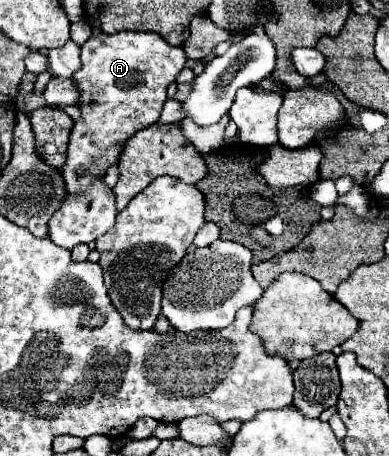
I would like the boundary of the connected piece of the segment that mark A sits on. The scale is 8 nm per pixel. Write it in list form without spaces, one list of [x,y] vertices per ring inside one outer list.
[[[119,31],[113,35],[93,33],[85,41],[85,45],[81,47],[81,67],[75,71],[75,77],[71,77],[81,93],[77,101],[81,117],[73,123],[67,145],[67,161],[63,165],[63,177],[69,193],[81,193],[87,185],[91,185],[91,181],[103,177],[107,169],[119,161],[119,155],[127,139],[133,137],[143,127],[157,123],[167,101],[167,87],[177,79],[185,63],[187,57],[183,49],[169,45],[157,33],[143,31]]]

